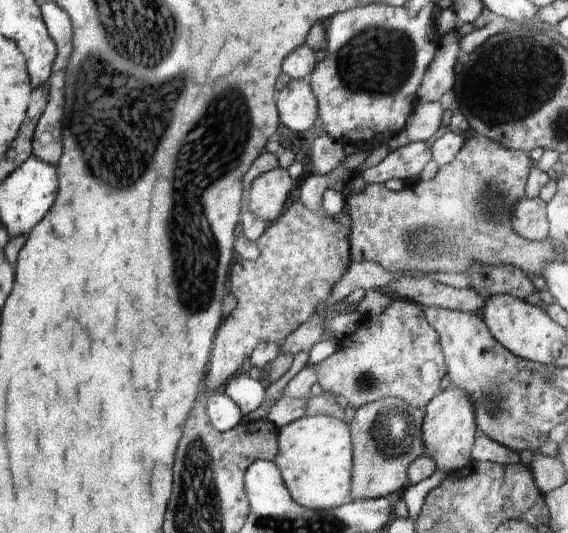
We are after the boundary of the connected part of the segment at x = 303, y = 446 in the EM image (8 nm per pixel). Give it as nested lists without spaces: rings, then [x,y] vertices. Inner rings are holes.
[[[327,415],[303,416],[278,429],[278,453],[273,459],[291,498],[319,512],[351,502],[353,453],[350,426]]]

